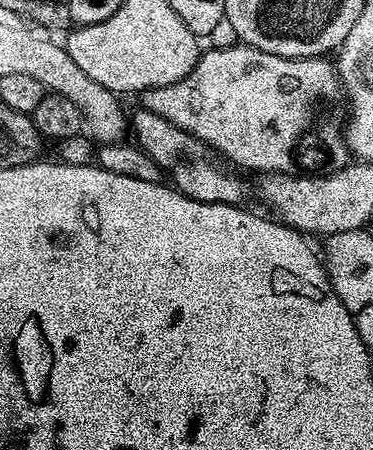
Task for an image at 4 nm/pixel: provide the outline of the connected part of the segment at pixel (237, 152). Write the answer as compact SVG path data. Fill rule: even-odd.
M237 42L230 48L211 47L207 51L203 51L199 55L196 66L184 78L180 78L180 82L172 82L172 86L156 86L155 88L144 89L140 94L141 107L152 114L160 114L160 118L164 118L164 122L172 122L172 126L192 134L200 142L204 142L207 148L225 157L231 165L239 164L239 166L234 165L239 169L251 168L252 171L258 172L257 174L284 172L287 174L305 174L307 176L327 176L351 163L352 153L346 146L344 135L344 112L343 109L342 112L338 109L338 103L340 105L343 103L344 93L341 81L338 79L337 67L331 61L329 64L329 59L320 56L284 58L276 54L268 54L264 50L256 50L252 46L241 42Z

